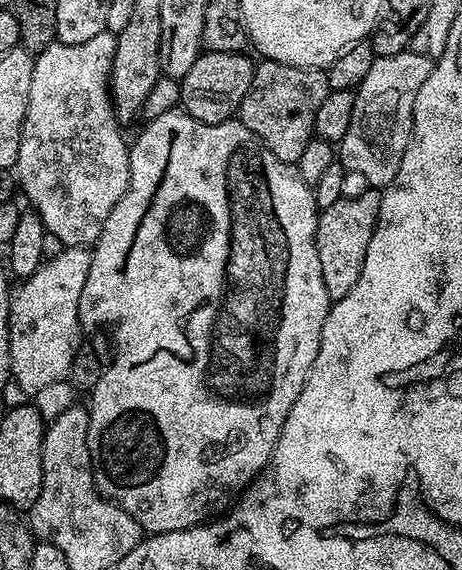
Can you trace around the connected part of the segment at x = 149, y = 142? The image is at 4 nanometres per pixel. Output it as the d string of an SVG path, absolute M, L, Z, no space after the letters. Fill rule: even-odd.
M171 110L160 114L160 118L149 121L145 127L146 129L135 140L132 140L132 143L129 145L130 181L128 182L128 190L124 194L124 198L120 198L120 202L116 202L116 210L112 210L112 214L108 214L108 222L104 222L104 230L100 230L97 240L92 245L88 282L84 282L84 291L80 293L78 321L82 323L83 329L86 330L98 328L101 324L107 324L110 327L111 334L114 335L114 361L111 364L109 362L105 365L99 384L95 386L88 396L90 398L90 404L88 403L88 411L90 413L90 421L88 422L88 450L90 451L92 466L94 467L94 481L99 492L106 499L114 501L125 512L132 514L132 518L136 518L136 522L147 533L157 534L160 532L175 532L176 530L195 528L197 524L205 524L215 519L219 514L225 513L231 507L235 497L266 467L267 462L270 461L271 454L274 453L276 442L280 438L280 430L284 426L284 422L288 418L288 414L292 410L292 406L296 402L296 398L300 394L300 390L304 386L304 382L316 362L316 354L320 350L320 338L324 330L324 322L326 321L327 314L330 313L332 301L328 290L324 286L324 270L320 270L320 258L316 254L316 226L318 225L320 209L315 203L315 193L312 191L311 185L302 181L295 165L280 162L280 158L276 158L276 154L272 154L272 150L265 148L262 141L257 140L252 134L252 130L245 128L241 120L237 118L231 118L219 124L205 124L196 118L192 118L187 112Z

